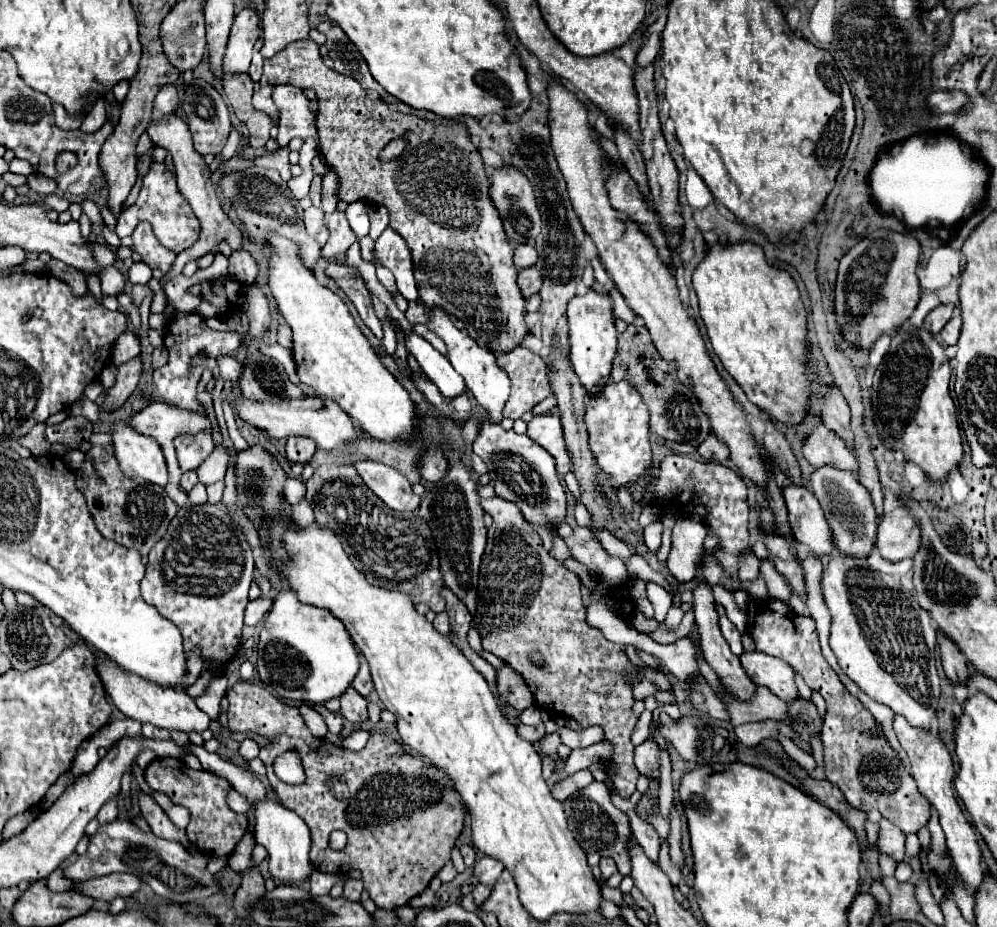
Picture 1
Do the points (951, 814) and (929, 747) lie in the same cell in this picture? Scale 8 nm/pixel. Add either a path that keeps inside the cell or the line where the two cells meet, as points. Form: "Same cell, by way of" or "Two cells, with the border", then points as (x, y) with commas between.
Same cell, by way of (943, 800)

